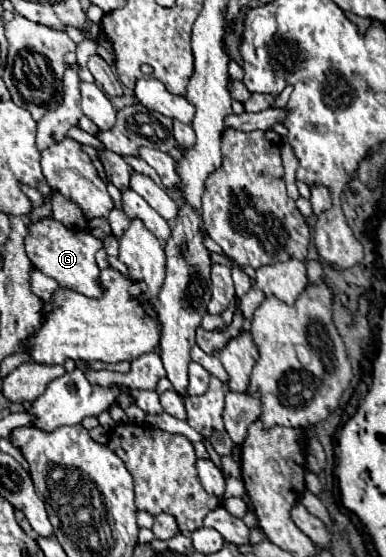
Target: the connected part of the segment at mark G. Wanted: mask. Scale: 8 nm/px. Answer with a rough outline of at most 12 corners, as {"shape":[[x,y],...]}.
{"shape":[[55,220],[29,226],[25,252],[59,286],[99,298],[103,242]]}

